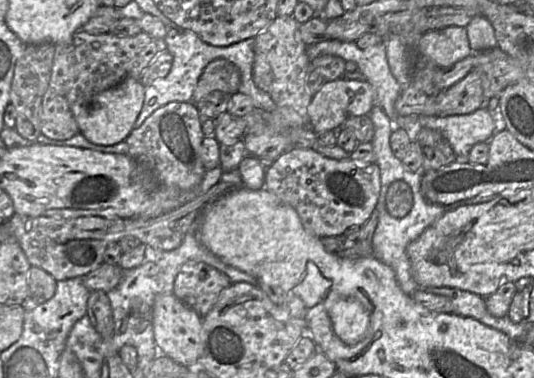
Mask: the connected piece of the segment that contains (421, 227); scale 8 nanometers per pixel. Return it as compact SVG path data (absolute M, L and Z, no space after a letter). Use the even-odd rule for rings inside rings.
M409 169L405 182L410 186L413 193L413 206L411 211L403 218L394 218L389 215L386 209L384 193L379 193L379 199L376 203L375 210L378 212L378 221L373 233L372 250L373 256L391 267L399 287L407 295L412 295L415 291L421 289L412 275L411 263L407 255L407 246L417 239L426 228L439 219L443 214L451 209L463 205L479 204L491 200L497 194L479 194L475 197L461 200L449 205L441 205L426 200L421 193L421 172L412 172Z

